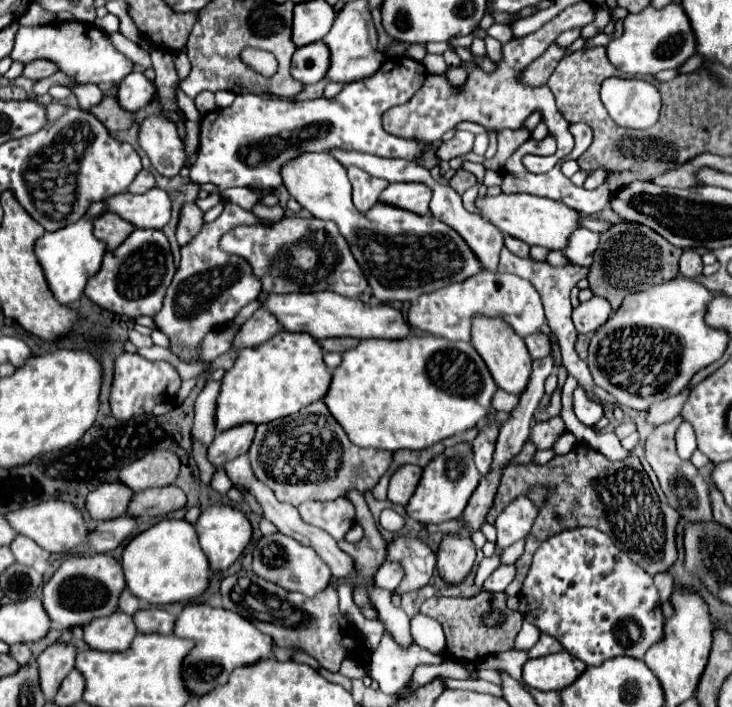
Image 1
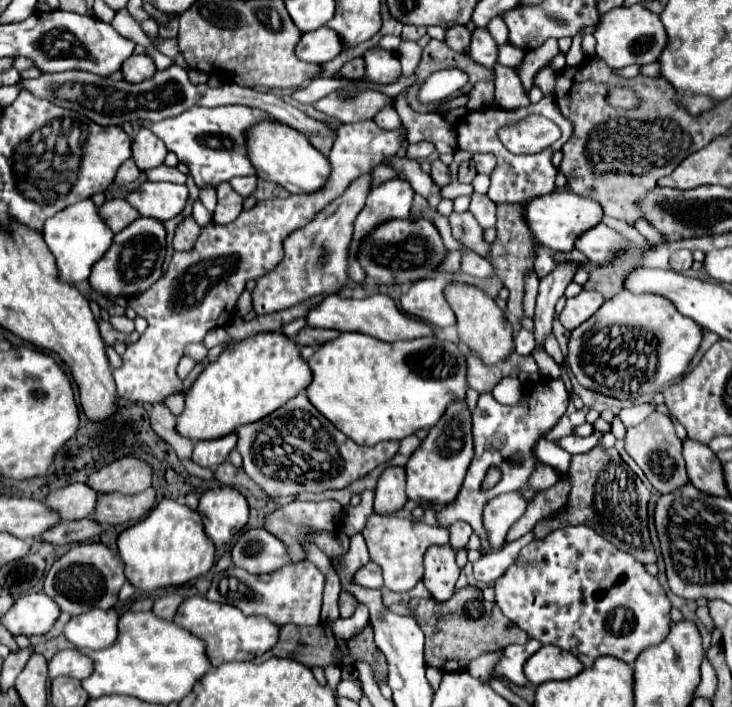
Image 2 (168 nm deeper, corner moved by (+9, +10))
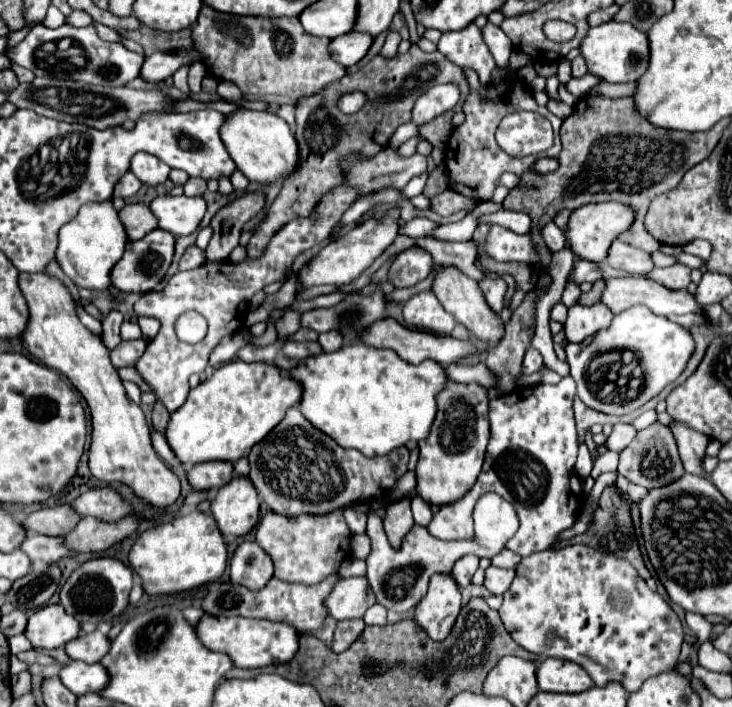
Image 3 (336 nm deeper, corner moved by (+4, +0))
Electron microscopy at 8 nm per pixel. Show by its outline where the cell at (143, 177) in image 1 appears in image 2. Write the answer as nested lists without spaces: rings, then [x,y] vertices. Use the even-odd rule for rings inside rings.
[[[127,159],[127,161],[125,161],[125,163],[119,167],[117,177],[115,177],[115,183],[117,183],[117,185],[129,185],[129,183],[137,181],[137,177],[139,177],[139,175],[141,175],[141,171],[137,169],[135,161]]]

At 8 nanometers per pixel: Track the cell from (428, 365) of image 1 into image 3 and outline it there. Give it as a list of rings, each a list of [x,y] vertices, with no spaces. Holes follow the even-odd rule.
[[[362,343],[344,345],[334,353],[320,353],[316,357],[310,357],[300,367],[294,367],[290,375],[300,379],[302,383],[304,393],[300,409],[304,417],[342,447],[358,449],[366,457],[386,455],[388,451],[402,447],[408,441],[424,439],[436,417],[436,395],[448,383],[446,369],[432,359],[426,359],[420,365],[412,365],[398,357],[398,353],[394,353],[392,349],[376,349]]]

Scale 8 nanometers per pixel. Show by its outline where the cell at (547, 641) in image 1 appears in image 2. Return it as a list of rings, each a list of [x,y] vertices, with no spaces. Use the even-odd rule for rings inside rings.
[[[529,639],[525,645],[507,645],[493,667],[491,679],[507,679],[519,687],[529,687],[531,683],[523,673],[523,665],[539,647],[541,645],[535,639]]]

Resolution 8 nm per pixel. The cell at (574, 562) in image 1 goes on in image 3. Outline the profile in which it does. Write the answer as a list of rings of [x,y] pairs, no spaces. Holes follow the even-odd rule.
[[[568,545],[524,557],[516,567],[512,587],[504,593],[500,617],[510,637],[526,651],[540,657],[576,661],[584,665],[596,685],[602,687],[608,681],[620,681],[626,691],[636,691],[648,677],[670,671],[678,663],[684,637],[674,609],[656,591],[648,589],[646,581],[628,561],[604,555],[588,545]]]

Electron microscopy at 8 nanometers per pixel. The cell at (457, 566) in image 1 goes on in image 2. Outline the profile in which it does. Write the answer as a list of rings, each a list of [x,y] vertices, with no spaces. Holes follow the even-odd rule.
[[[449,545],[431,547],[423,557],[425,575],[423,585],[437,603],[447,601],[455,593],[459,567],[455,563],[455,551]]]

